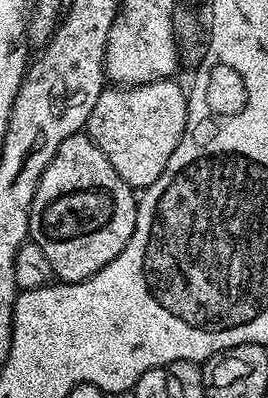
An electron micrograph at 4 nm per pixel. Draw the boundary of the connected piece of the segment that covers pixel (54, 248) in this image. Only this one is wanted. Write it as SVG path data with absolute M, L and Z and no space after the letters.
M88 134L67 137L47 165L29 210L29 239L51 261L58 280L79 283L103 269L131 241L137 220L134 188L115 173L111 161Z

